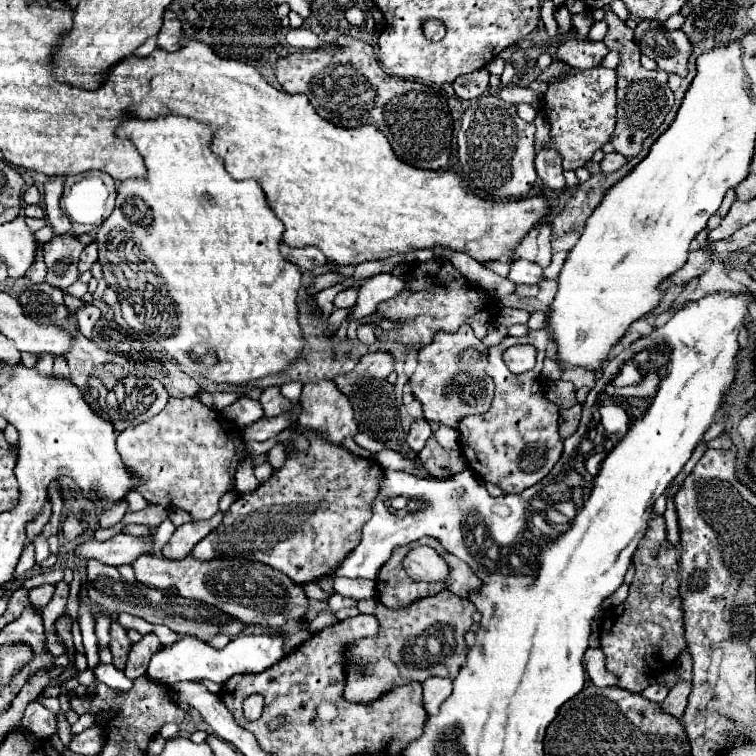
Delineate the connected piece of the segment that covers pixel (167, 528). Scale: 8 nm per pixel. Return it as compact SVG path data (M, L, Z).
M166 519L164 523L160 523L160 527L154 531L154 545L152 545L152 555L160 557L160 549L166 545L166 541L172 537L174 533L174 525L170 519Z

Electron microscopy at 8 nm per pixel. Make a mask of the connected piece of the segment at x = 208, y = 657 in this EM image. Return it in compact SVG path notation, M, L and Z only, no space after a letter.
M240 633L240 637L232 639L222 651L216 651L198 637L186 635L172 647L160 649L150 657L146 677L162 685L170 685L176 681L194 681L194 679L210 679L214 683L224 683L228 677L236 673L260 673L272 667L286 655L284 643L286 637L282 633L260 633L260 635Z

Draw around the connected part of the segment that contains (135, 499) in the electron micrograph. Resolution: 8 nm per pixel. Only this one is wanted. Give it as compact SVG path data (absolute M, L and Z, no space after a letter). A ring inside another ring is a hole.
M137 491L129 492L126 500L128 502L128 511L130 512L136 512L148 506L147 501Z

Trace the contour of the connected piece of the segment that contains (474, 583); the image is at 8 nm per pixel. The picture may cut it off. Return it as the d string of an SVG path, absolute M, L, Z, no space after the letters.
M430 539L430 547L434 547L434 549L444 557L444 561L450 565L448 587L450 587L450 591L454 591L458 597L468 599L470 593L474 593L476 589L482 589L482 587L484 587L484 583L476 577L476 573L472 573L472 569L470 569L464 561L460 561L460 559L454 557L452 553L448 553L448 551L440 545L440 541Z

